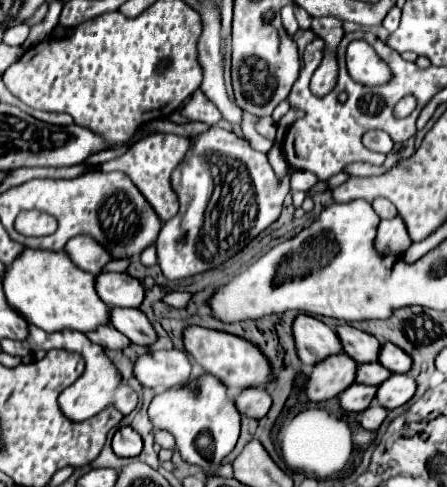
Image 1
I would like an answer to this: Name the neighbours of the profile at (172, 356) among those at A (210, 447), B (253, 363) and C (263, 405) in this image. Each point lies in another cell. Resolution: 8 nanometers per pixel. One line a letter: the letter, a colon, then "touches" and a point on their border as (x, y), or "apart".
A: touches (176, 387)
B: touches (189, 356)
C: apart

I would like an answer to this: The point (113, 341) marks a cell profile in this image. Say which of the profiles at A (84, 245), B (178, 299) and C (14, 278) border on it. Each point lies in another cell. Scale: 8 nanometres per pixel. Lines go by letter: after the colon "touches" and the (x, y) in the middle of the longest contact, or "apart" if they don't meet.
A: apart
B: apart
C: touches (97, 327)

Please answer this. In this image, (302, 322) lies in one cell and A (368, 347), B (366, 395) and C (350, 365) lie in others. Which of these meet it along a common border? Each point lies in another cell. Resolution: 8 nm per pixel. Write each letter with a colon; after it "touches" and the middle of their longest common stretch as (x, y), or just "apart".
A: touches (338, 340)
B: apart
C: touches (327, 357)

